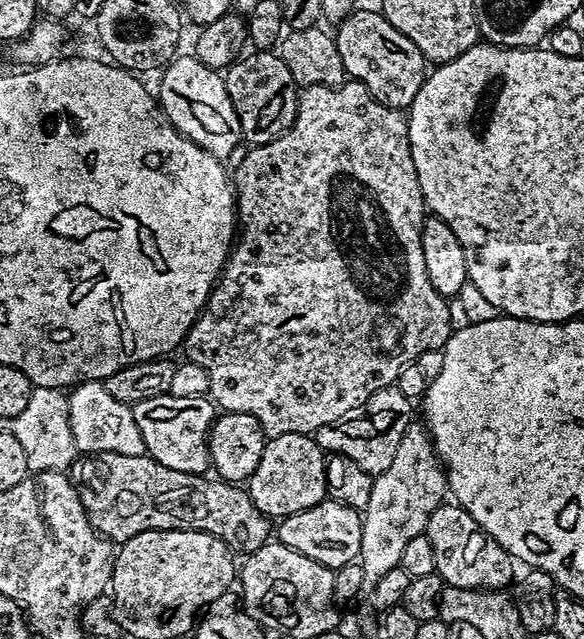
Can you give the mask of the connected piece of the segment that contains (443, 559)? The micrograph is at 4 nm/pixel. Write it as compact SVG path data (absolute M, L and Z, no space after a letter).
M443 502L428 518L428 526L424 535L428 542L432 542L432 550L436 557L434 567L438 577L442 579L443 585L451 588L489 588L491 590L506 590L515 583L514 568L516 561L514 557L507 554L504 546L500 546L483 530L479 524L468 514L457 502Z

